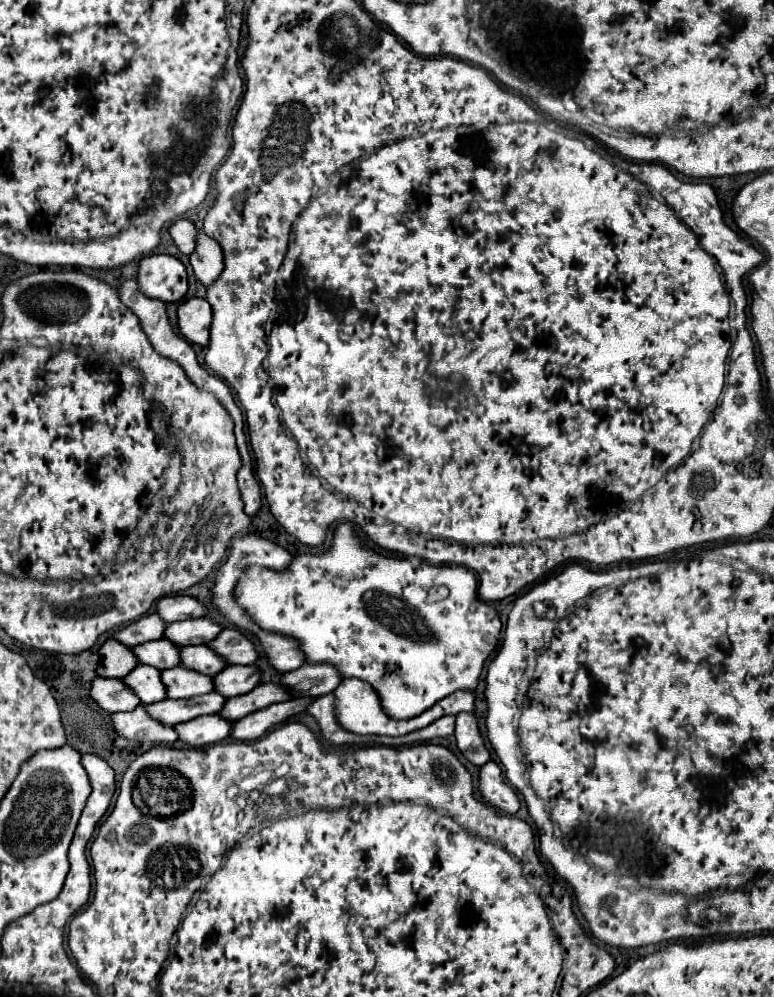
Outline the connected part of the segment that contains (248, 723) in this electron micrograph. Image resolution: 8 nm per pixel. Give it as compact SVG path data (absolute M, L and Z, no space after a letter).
M293 697L285 703L275 703L267 709L259 709L239 721L235 721L231 737L239 739L239 741L253 741L259 739L261 735L265 735L271 727L299 715L301 711L307 709L307 705L311 705L315 701L315 697Z

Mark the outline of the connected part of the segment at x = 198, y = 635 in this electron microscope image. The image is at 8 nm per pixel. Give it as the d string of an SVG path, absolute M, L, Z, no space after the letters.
M201 617L201 619L177 621L177 623L167 625L165 637L171 639L173 643L177 643L179 647L185 647L185 645L209 643L211 639L215 639L215 635L219 635L219 631L223 631L221 623Z

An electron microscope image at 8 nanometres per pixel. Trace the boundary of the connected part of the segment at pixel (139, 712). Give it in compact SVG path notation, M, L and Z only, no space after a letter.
M143 705L135 707L129 713L115 713L113 715L115 731L119 737L131 739L131 741L149 741L153 745L167 743L173 745L179 735L175 735L173 727L163 727L163 723L155 723L147 711L143 711Z

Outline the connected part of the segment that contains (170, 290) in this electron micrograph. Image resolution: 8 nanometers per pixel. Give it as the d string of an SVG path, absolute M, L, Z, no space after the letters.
M149 255L139 263L139 289L149 299L163 303L181 301L187 293L187 269L171 255Z

